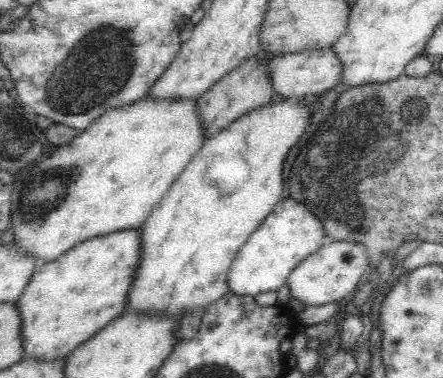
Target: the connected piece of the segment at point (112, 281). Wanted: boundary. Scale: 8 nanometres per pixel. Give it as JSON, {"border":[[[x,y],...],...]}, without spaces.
{"border":[[[140,228],[118,230],[80,242],[57,260],[37,266],[24,292],[17,299],[16,310],[20,316],[20,361],[32,358],[39,362],[65,360],[79,345],[104,329],[122,312],[126,295],[133,285],[136,265],[140,261]]]}

